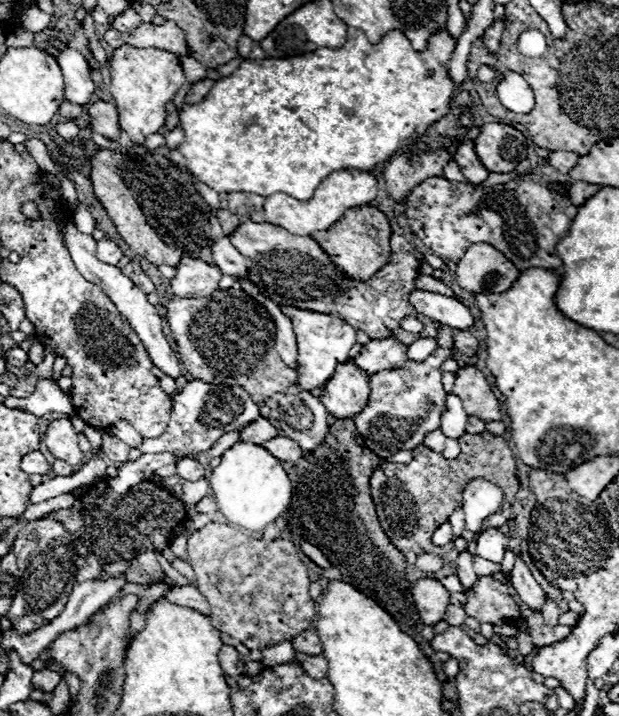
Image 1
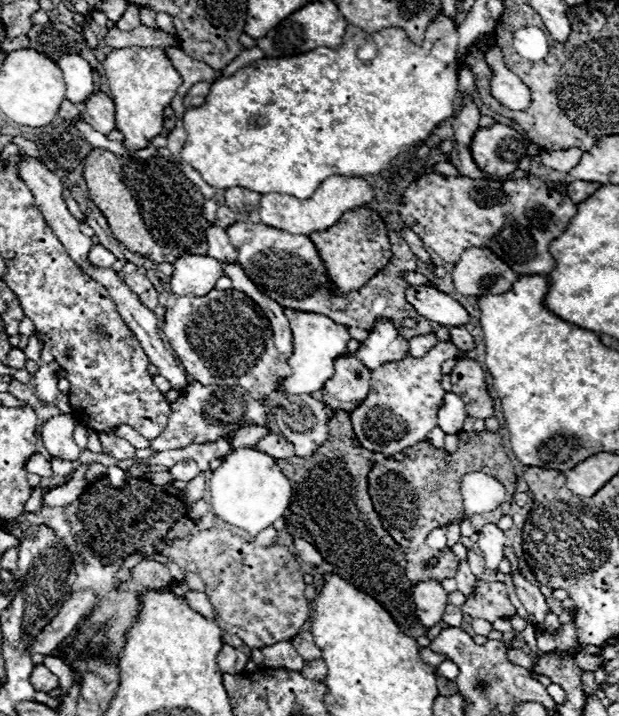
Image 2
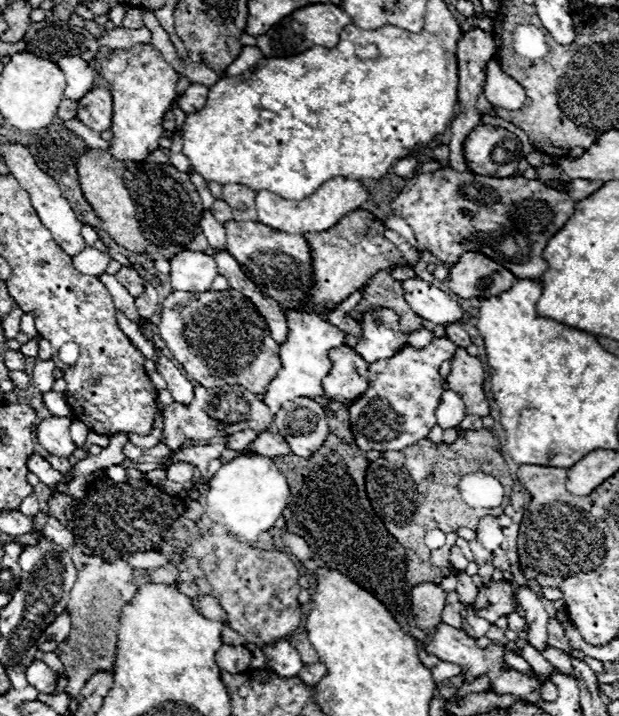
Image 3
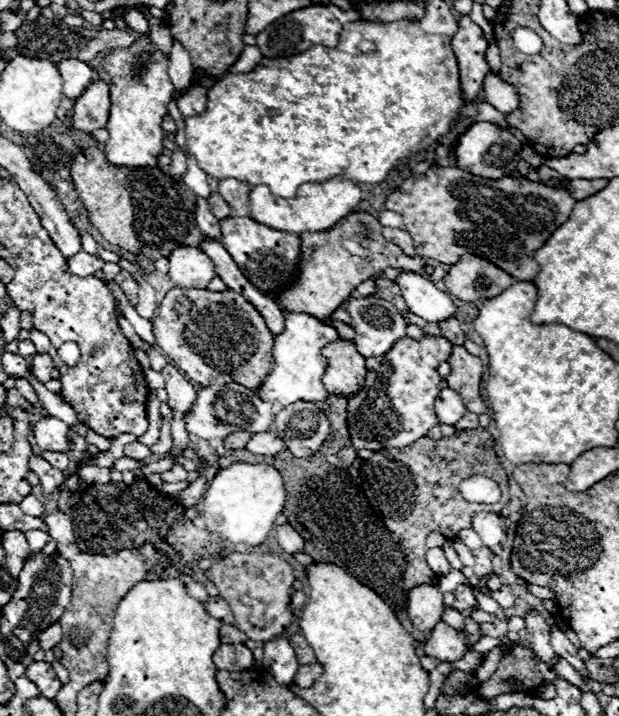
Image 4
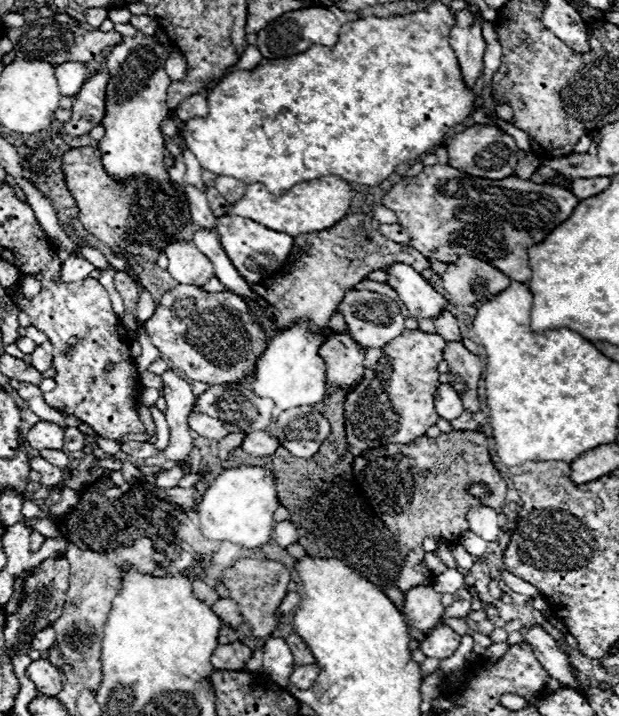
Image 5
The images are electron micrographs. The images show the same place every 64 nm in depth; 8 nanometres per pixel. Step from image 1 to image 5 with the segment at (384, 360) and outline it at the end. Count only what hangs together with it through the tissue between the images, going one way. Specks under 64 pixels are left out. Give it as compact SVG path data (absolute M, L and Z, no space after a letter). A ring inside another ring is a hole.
M366 290L346 292L344 300L338 306L338 312L344 314L350 336L362 346L362 350L384 348L390 340L394 340L396 336L400 336L404 332L404 316L402 316L400 304L392 298L376 294L376 292L366 292Z

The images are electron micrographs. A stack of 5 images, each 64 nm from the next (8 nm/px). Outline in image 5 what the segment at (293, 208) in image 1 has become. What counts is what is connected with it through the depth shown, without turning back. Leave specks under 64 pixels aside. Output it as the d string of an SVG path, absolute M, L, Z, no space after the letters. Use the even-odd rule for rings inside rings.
M326 176L322 180L312 180L308 184L296 184L290 192L282 196L268 192L264 184L250 184L246 188L244 198L236 204L230 204L230 210L232 214L250 218L270 230L298 236L302 232L320 232L340 222L346 216L354 194L356 192L352 190L352 186L346 180L340 180L338 176Z

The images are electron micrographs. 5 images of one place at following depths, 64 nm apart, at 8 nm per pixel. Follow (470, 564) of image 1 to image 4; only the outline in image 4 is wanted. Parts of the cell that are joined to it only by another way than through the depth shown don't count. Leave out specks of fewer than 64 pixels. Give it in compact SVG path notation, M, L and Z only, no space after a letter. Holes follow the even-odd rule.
M460 584L460 588L456 588L456 602L454 602L454 608L456 610L468 610L476 604L476 596L474 596L474 590L470 584Z

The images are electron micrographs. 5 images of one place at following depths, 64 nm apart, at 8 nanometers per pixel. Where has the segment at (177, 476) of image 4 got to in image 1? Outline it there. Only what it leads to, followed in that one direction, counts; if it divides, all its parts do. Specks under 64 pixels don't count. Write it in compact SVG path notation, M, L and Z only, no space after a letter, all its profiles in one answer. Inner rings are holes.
M186 458L186 460L178 462L178 476L180 476L182 480L194 482L194 480L206 478L206 470L204 470L204 466L202 466L200 462L196 462L196 460L192 460L192 458Z

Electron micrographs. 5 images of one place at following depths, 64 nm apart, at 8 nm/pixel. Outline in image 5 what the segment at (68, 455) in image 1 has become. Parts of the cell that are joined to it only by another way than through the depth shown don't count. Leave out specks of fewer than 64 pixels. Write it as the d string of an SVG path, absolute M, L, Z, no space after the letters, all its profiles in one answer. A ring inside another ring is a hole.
M40 420L38 424L34 424L28 434L26 434L26 442L38 450L48 448L48 450L64 450L64 428L54 424L54 422L46 422Z

